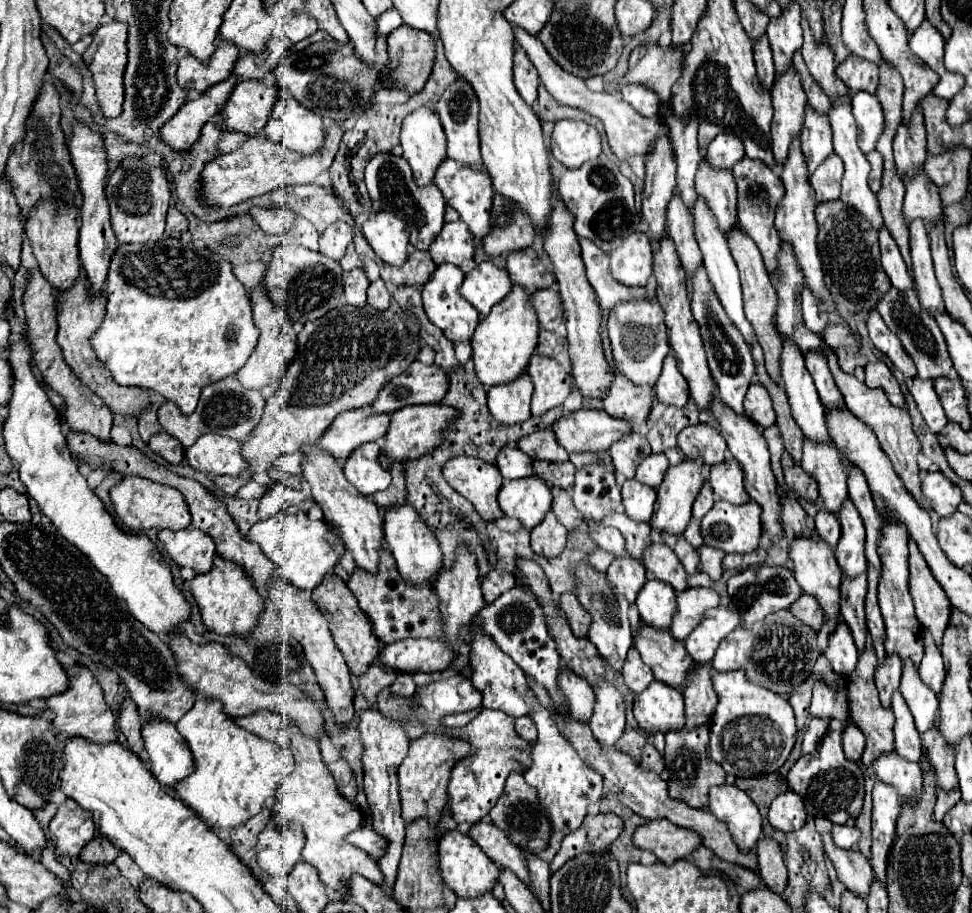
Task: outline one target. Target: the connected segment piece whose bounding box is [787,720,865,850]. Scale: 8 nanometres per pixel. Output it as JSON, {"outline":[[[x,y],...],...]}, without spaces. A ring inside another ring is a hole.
{"outline":[[[831,720],[829,732],[823,736],[817,750],[811,754],[811,758],[801,756],[795,762],[795,766],[787,774],[787,782],[789,782],[789,788],[803,798],[809,816],[823,816],[835,824],[831,830],[835,844],[839,848],[849,850],[849,848],[855,848],[861,838],[861,830],[857,826],[851,826],[849,822],[853,822],[863,808],[865,784],[863,784],[863,772],[857,766],[857,762],[847,760],[843,754],[841,728],[843,724],[839,720]],[[837,824],[847,824],[847,826],[837,826]]]}

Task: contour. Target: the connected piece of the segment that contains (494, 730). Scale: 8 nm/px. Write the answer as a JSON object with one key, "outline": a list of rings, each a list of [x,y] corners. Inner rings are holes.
{"outline":[[[483,708],[475,720],[471,720],[465,727],[449,729],[440,725],[437,730],[447,730],[454,738],[465,740],[472,745],[471,752],[477,750],[475,754],[471,754],[465,760],[455,764],[455,768],[451,772],[451,780],[449,780],[449,798],[451,798],[449,810],[451,810],[453,818],[457,820],[457,824],[461,824],[461,822],[475,824],[483,816],[487,816],[489,810],[493,808],[493,804],[499,800],[507,776],[511,772],[525,772],[525,768],[531,766],[533,742],[523,740],[515,732],[513,716],[486,708]],[[507,756],[513,760],[509,760]],[[521,764],[525,768],[521,768]]]}

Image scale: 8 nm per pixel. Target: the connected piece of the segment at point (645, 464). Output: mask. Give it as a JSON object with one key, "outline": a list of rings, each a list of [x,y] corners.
{"outline":[[[651,454],[639,464],[635,478],[643,484],[649,484],[651,488],[657,488],[665,476],[667,466],[669,466],[669,462],[667,462],[665,454]]]}

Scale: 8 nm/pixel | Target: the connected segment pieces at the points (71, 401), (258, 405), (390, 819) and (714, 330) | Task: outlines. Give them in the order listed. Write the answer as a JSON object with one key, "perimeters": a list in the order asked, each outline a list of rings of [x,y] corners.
{"perimeters":[[[[37,268],[29,270],[29,284],[25,290],[25,298],[23,298],[23,308],[25,308],[25,318],[27,318],[27,340],[35,352],[35,368],[37,372],[41,372],[43,382],[55,390],[59,396],[63,396],[65,400],[65,410],[63,410],[63,420],[67,422],[67,426],[73,432],[85,432],[91,434],[95,438],[99,438],[101,442],[111,442],[111,424],[113,424],[113,414],[109,410],[109,406],[105,406],[105,402],[93,394],[93,390],[89,386],[85,386],[71,370],[71,366],[65,362],[61,346],[57,344],[57,310],[55,310],[55,292],[51,288],[51,284],[41,276],[41,272]]],[[[227,376],[201,390],[201,398],[193,414],[189,416],[183,414],[173,402],[167,400],[157,410],[157,416],[159,416],[161,428],[187,448],[189,444],[195,444],[195,440],[201,438],[203,434],[221,434],[235,440],[243,440],[259,424],[263,406],[265,406],[265,398],[261,396],[261,390],[245,388],[235,376]]],[[[377,708],[365,710],[361,714],[359,732],[361,732],[361,740],[365,744],[365,752],[363,752],[365,782],[363,782],[363,788],[365,788],[365,794],[367,794],[367,800],[371,806],[371,814],[373,814],[373,830],[377,830],[381,836],[385,836],[389,840],[387,856],[383,856],[379,860],[379,866],[385,874],[385,888],[391,890],[395,884],[397,866],[399,866],[401,848],[403,848],[403,838],[405,838],[405,822],[401,818],[401,804],[399,804],[397,768],[403,762],[403,758],[407,756],[409,738],[405,736],[405,730],[397,722],[385,718]]],[[[699,266],[691,278],[691,312],[701,328],[701,338],[703,338],[703,348],[707,354],[709,370],[711,370],[711,376],[717,384],[721,400],[729,408],[733,408],[737,414],[743,414],[743,398],[745,398],[745,392],[751,384],[751,378],[755,376],[751,348],[745,342],[745,338],[741,336],[741,332],[735,328],[735,324],[729,320],[729,316],[725,314],[713,286],[707,278],[705,266]]]]}

